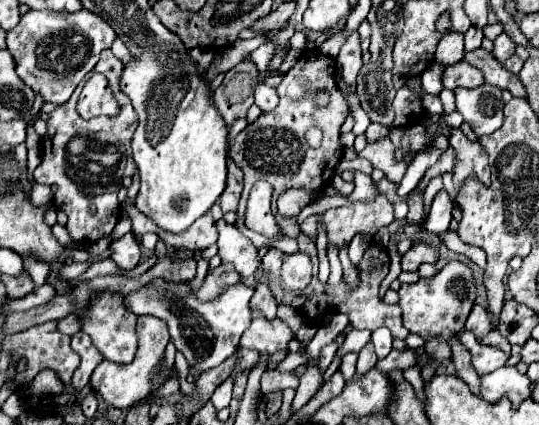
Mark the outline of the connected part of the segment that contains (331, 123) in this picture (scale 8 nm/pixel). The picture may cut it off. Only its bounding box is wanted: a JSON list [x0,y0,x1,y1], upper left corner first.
[230,49,348,248]

